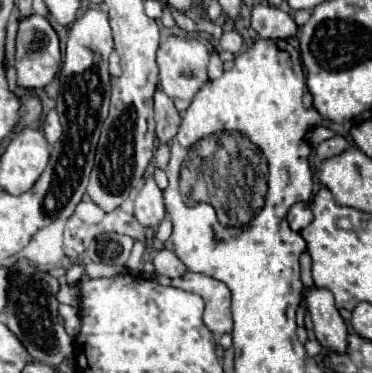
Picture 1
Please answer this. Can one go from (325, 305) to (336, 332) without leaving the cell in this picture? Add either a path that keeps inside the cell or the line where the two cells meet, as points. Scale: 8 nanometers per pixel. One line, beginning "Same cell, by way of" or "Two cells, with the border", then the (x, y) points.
Same cell, by way of (335, 317)

